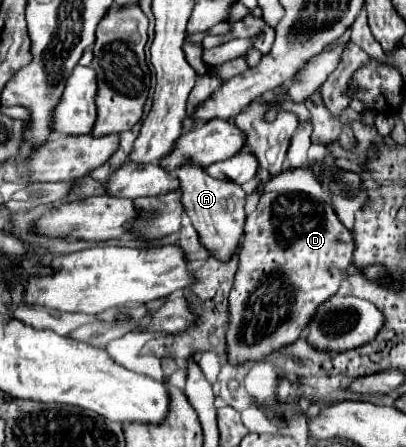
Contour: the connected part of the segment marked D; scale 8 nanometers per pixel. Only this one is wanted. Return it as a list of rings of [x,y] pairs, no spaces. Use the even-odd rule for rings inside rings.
[[[267,191],[261,195],[257,209],[247,215],[245,239],[239,249],[239,269],[229,293],[229,319],[227,319],[227,361],[241,365],[247,361],[261,361],[263,357],[293,345],[315,309],[327,301],[353,263],[353,237],[351,231],[337,219],[333,207],[325,201],[307,197],[305,193],[277,193]]]

